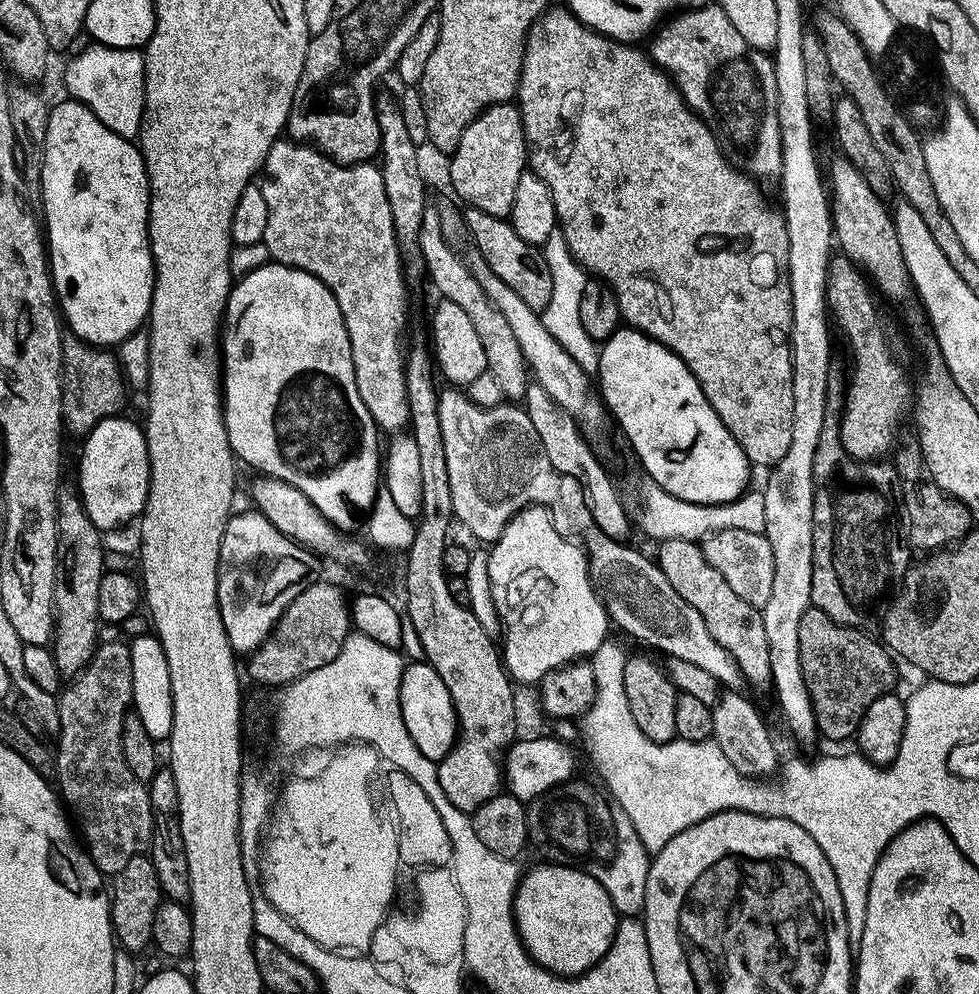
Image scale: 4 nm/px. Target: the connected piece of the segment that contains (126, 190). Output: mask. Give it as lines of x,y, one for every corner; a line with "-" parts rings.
67,102
55,105
50,118
50,134
46,142
46,162
44,163
44,216
46,221
46,247
52,269
52,285
56,287
56,298
62,320
70,329
75,339
83,340
85,344
96,350
112,350
115,344
124,344
140,327
149,323
152,314
152,299
156,289
156,259
152,256
152,240
148,236
148,215
152,209
152,187
148,181
148,168
144,165
144,154
133,141
114,134
91,112
85,104

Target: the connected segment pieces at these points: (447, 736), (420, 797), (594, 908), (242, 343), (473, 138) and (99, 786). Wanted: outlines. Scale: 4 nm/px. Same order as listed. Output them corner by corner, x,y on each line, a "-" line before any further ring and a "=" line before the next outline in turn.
427,662
419,663
409,663
404,669
400,687
402,718
406,722
406,730
410,730
410,738
414,738
418,750
422,750
422,754
426,754
426,758
439,762
447,758
456,747
460,734
460,721
456,719
450,690
446,686
446,682
442,682
438,670
434,670
=
394,770
386,778
386,790
392,807
396,812
396,819
400,826
399,856
405,866
414,866
416,870
426,867
449,867
453,858
453,843
446,831
441,815
434,808
434,804
427,798
426,792
418,782
404,771
=
544,864
525,875
516,892
516,929
528,955
541,968
557,976
575,978
583,976
596,965
601,964
616,941
616,930
621,917
617,915
610,894
591,876
588,870
579,872
576,868
563,868
560,864
=
267,262
261,268
256,268
244,281
237,283
232,289
230,298
228,299
228,311
225,315
222,325
222,403
224,406
224,424
228,428
228,437
230,438
230,446
233,452
241,461
244,460
268,460
268,464
272,467
270,470
273,477
286,478
286,480
294,485
298,490
302,492
310,500
310,502
321,512
322,515
329,520
336,529
350,530
346,528
352,528
356,524
356,512
367,513
372,508
376,501
376,496
379,494
379,490
382,487
382,481
380,481
380,439
382,439
382,433
377,428
374,418
370,414
370,410
366,410
366,402
362,402
362,394
358,394
358,378
356,377
356,371
354,370
354,358
352,357
352,347
350,346
350,334
346,330
344,325
344,315
342,310
338,306
338,302
334,298
334,294
329,290
318,278
314,278
310,274
306,274
301,268
289,268
286,264
278,264
275,262
=
515,103
496,104
487,108
478,119
462,134
462,142
458,142
458,150
451,153
452,165
448,168
448,176
452,179
452,188
460,200
465,200
468,208
482,210
482,214
494,214
494,218
508,220
514,210
514,198
518,194
518,182
522,182
522,174
530,168
530,149
524,133
524,115
=
101,643
87,668
69,684
72,685
68,689
63,689
64,696
59,697
60,749
57,747
54,752
58,792
71,815
80,819
79,831
88,855
96,863
96,869
105,877
115,878
126,870
126,866
130,866
130,862
134,862
134,858
145,855
153,847
157,830
152,793
142,782
138,782
138,778
134,778
134,774
130,774
126,754
122,754
124,723
133,711
134,700
134,667
129,645

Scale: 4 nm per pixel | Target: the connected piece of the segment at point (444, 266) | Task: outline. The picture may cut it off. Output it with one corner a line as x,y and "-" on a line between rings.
430,208
424,213
419,245
421,259
424,260
428,274
439,292
438,296
443,300
454,302
473,319
478,338
481,339
482,346
486,349
488,371
497,379
498,386
502,386
505,401
523,401
527,397
530,387
530,370
524,361
522,346
518,346
518,340
514,337
514,330
511,329
510,322
490,302
473,267
470,264
468,266
448,244
442,218
434,208

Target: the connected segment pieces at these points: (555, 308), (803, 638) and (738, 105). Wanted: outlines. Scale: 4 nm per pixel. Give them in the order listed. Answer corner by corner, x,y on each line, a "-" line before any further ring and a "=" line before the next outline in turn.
563,235
552,236
542,251
554,274
554,298
550,298
550,306
542,313
546,330
560,343
562,350
566,350
570,358
574,358
574,362
584,367
585,372
599,373
600,348
592,341
590,334
586,334
586,330
582,328
582,294
586,294
586,286
590,279
589,273
577,264
=
815,606
808,609
808,613
802,618
802,626
798,630
798,646
802,646
802,674
806,678
806,686
810,690
812,695
812,704
816,707
816,726
821,737
824,736
828,740
848,740
857,735
860,731
860,723
862,718
866,714
866,710
870,706
874,706
874,702
878,702
878,698
889,695
893,691
892,688
896,684
896,664
897,661
894,659
893,653
889,651
887,647
879,639
876,640
872,636
867,636
867,631
858,628
847,628
841,624
835,624
828,615
822,610
816,608
=
719,6
688,10
672,19
659,29
658,35
651,41
653,44
650,55
657,68
668,73
689,108
697,116
715,125
721,133
724,131
730,143
737,144
748,152
761,152
764,155
764,164
756,168
757,177
779,177
783,170
783,146
782,128
779,126
778,78
773,57
767,52
752,48
750,42
746,42
746,38
738,34
734,22
726,18

